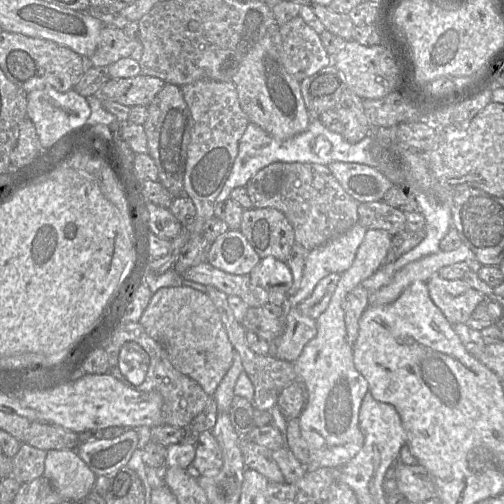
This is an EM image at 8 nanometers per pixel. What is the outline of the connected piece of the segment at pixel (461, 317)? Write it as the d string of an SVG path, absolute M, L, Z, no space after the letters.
M435 274L426 283L432 301L452 325L465 324L486 297L462 279L447 280Z

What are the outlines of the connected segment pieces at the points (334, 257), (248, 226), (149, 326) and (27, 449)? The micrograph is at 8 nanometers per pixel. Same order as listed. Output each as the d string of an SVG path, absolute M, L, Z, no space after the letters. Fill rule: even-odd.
M356 223L341 235L309 252L300 287L292 296L292 307L308 298L322 278L331 273L342 274L350 268L366 231L366 227Z
M271 207L244 210L240 231L261 259L273 256L287 262L295 232L281 211Z
M189 286L160 288L151 297L139 323L166 350L173 366L213 396L233 363L234 348L221 316L207 293Z
M21 443L17 454L12 458L11 475L20 484L31 482L43 476L47 451Z

